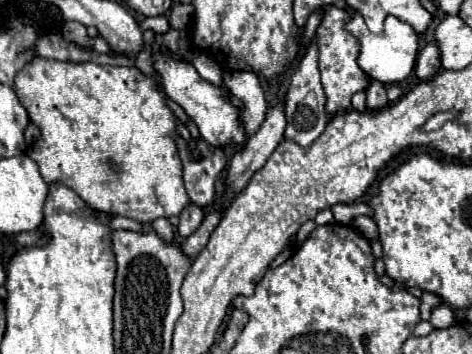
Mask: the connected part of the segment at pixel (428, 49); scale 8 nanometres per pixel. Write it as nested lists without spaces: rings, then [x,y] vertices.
[[[431,42],[421,50],[421,54],[417,58],[415,74],[417,74],[419,80],[431,80],[439,70],[441,70],[439,48],[435,48],[435,42]]]

